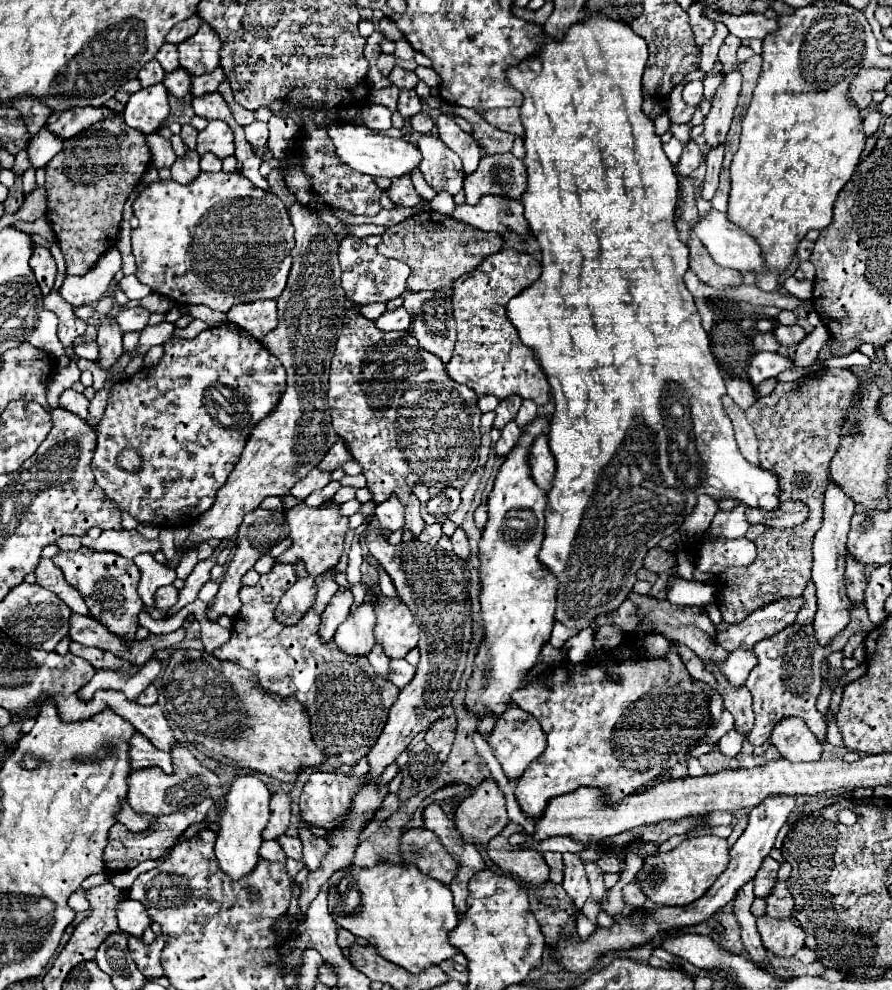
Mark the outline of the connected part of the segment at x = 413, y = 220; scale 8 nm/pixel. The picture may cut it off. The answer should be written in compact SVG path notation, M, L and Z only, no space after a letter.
M419 213L407 217L399 225L393 225L383 235L383 243L377 251L385 257L403 261L411 267L411 275L407 287L411 291L425 291L425 289L439 289L451 285L463 273L471 273L481 265L481 261L489 255L495 255L503 249L503 239L497 233L485 233L477 229L469 229L441 213Z

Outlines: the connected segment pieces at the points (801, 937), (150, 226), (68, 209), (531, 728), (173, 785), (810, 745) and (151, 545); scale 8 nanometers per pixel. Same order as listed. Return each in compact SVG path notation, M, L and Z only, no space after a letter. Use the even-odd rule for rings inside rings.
M763 915L757 919L757 931L763 947L777 957L793 957L801 947L805 947L805 933L801 927L793 925L793 921Z
M201 173L193 185L177 185L175 181L157 181L145 187L133 203L139 227L131 231L133 255L137 259L137 279L177 305L207 305L209 309L227 313L237 303L257 299L277 299L285 289L291 269L293 225L283 201L271 193L257 189L247 177L237 173ZM209 275L225 275L225 279L209 279Z
M111 115L63 141L61 153L45 167L45 215L65 255L69 275L85 275L105 251L115 247L123 205L149 165L151 149L143 133L129 129L121 115Z
M509 705L509 709L495 721L495 729L489 737L489 745L491 745L497 761L501 763L505 775L509 779L519 779L521 773L529 767L529 763L541 755L541 751L547 745L547 737L543 733L539 721L533 715L525 713L517 705Z
M177 743L171 749L171 757L173 757L173 767L175 773L167 775L163 773L160 767L150 767L143 769L143 771L131 771L129 773L129 789L127 789L127 801L133 809L137 809L139 813L149 813L149 815L163 815L163 813L173 813L173 811L183 811L193 807L195 803L199 803L205 797L211 797L214 801L224 798L224 792L221 787L211 786L219 785L219 777L209 771L207 767L197 767L197 771L193 767L183 767L177 769L179 765L185 765L185 759L195 759L191 755L191 751Z
M799 717L779 721L773 729L771 745L775 745L781 757L789 761L819 761L823 753L821 743Z
M103 531L99 535L99 539L92 539L83 535L81 537L81 545L91 549L91 551L109 551L109 553L117 553L121 557L129 557L133 559L139 553L155 553L159 551L159 541L153 539L145 539L141 537L137 531Z

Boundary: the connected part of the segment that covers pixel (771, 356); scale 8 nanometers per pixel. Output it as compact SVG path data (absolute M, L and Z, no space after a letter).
M761 353L761 355L755 355L749 363L749 381L753 385L759 385L761 381L765 379L771 379L771 377L777 377L779 373L783 371L789 371L793 369L793 361L785 355L779 355L779 353Z

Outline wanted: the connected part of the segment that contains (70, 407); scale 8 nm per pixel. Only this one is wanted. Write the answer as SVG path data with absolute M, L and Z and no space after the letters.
M65 389L61 393L59 407L69 411L69 413L73 413L73 415L77 415L77 417L83 417L83 419L89 415L89 411L87 411L89 409L89 401L85 399L83 393L77 393L73 389Z

